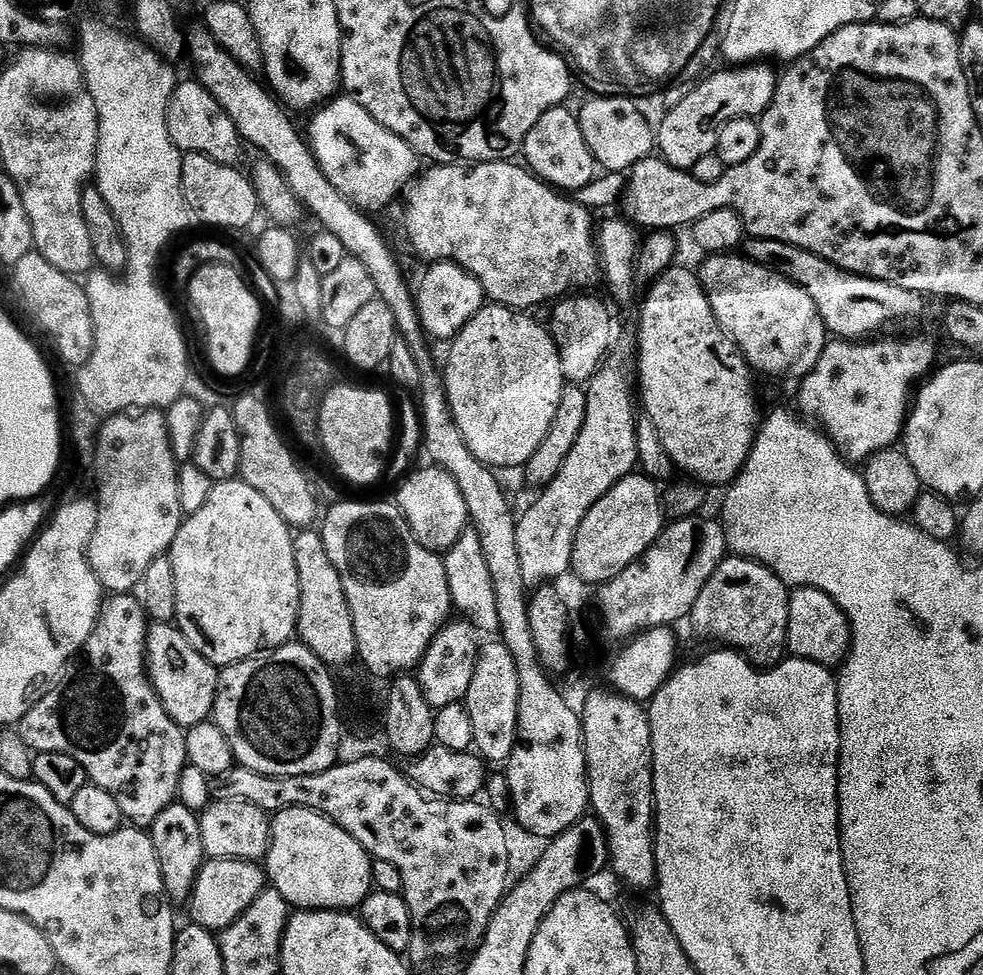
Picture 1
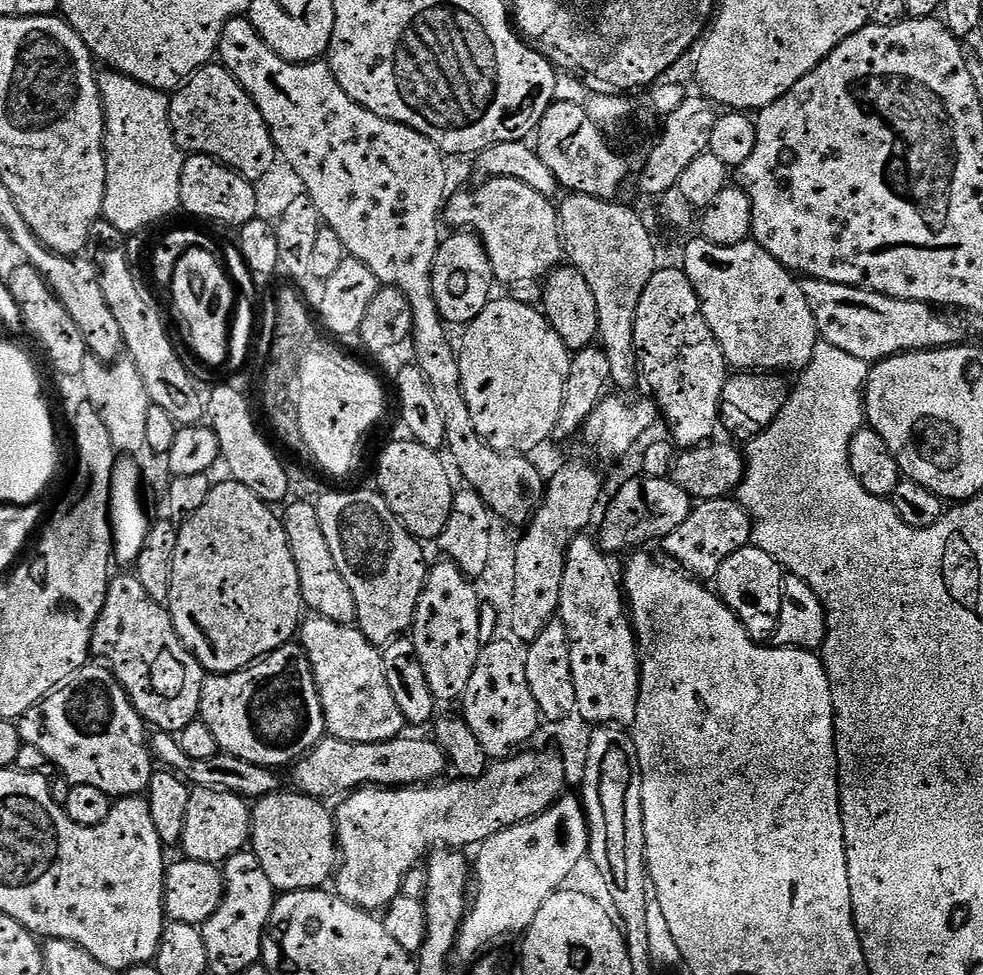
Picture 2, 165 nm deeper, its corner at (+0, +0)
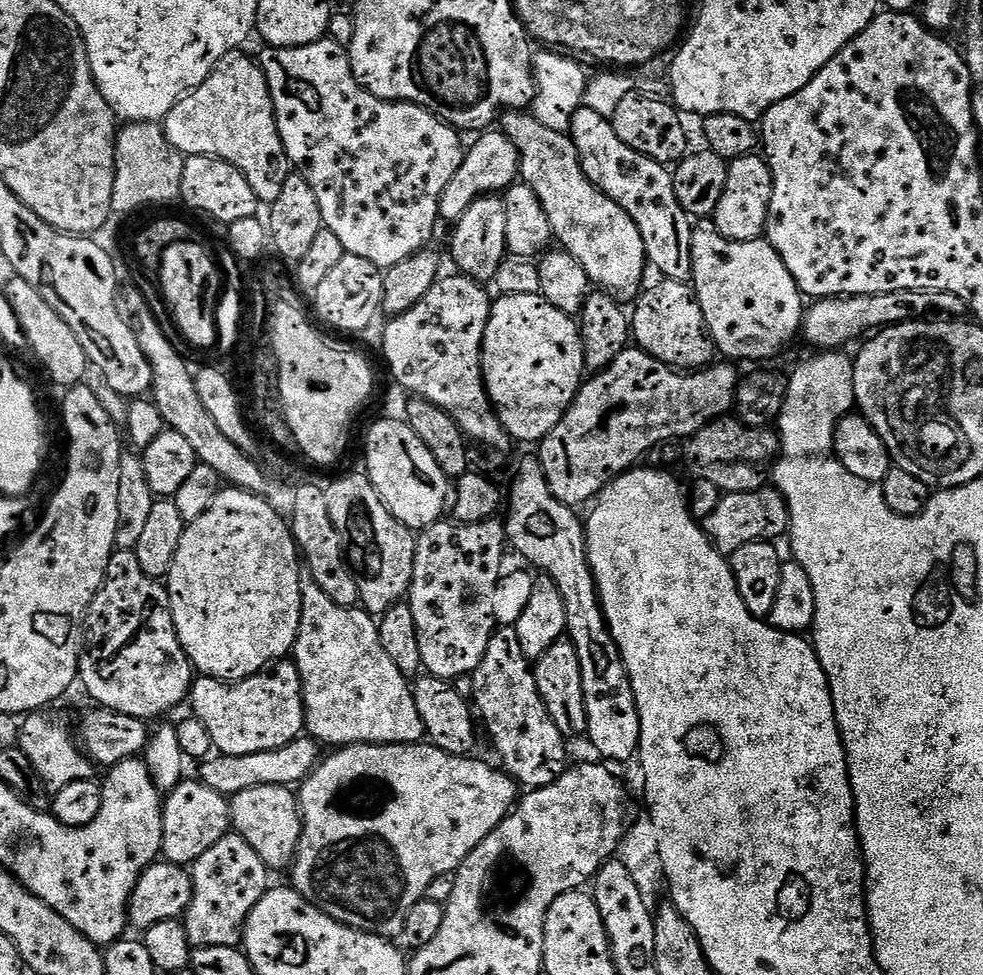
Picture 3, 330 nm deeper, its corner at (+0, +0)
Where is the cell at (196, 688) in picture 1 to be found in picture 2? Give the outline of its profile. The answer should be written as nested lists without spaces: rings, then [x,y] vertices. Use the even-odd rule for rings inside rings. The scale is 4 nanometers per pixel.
[[[134,574],[120,576],[108,586],[108,597],[102,614],[92,631],[91,655],[106,662],[132,700],[132,705],[140,711],[141,716],[153,729],[169,734],[179,734],[183,728],[190,726],[200,714],[200,703],[206,683],[204,667],[180,641],[180,635],[174,630],[172,616],[167,607],[154,602],[142,590]]]

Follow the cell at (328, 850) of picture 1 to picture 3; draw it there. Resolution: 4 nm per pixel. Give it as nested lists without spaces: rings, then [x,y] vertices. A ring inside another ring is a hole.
[[[258,786],[254,790],[242,790],[242,794],[231,797],[232,828],[262,858],[269,869],[287,869],[300,850],[300,837],[304,835],[304,821],[300,814],[297,793],[291,787]]]

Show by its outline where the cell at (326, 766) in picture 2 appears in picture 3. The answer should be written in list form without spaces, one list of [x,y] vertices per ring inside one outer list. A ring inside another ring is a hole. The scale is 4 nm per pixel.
[[[304,734],[300,739],[278,750],[262,750],[258,754],[237,756],[216,754],[199,765],[198,780],[199,783],[210,786],[210,790],[218,790],[218,794],[229,798],[242,794],[242,790],[254,790],[258,786],[300,786],[320,767],[320,751],[321,745],[311,736]]]

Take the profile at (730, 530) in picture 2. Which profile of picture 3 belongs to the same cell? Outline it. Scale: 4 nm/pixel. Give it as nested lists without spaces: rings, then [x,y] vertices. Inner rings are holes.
[[[765,486],[753,492],[730,492],[721,495],[714,514],[703,521],[702,527],[712,540],[713,546],[724,556],[731,558],[734,550],[741,549],[750,542],[767,540],[779,541],[779,536],[789,531],[788,504],[779,490]]]

